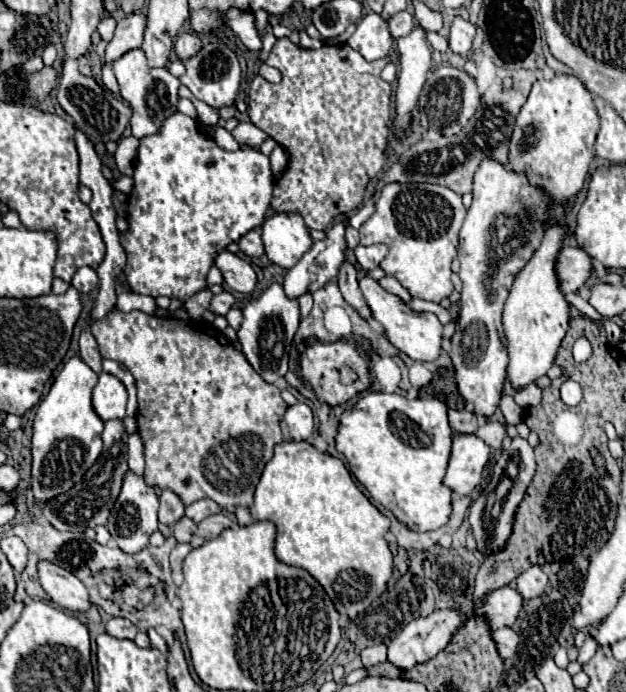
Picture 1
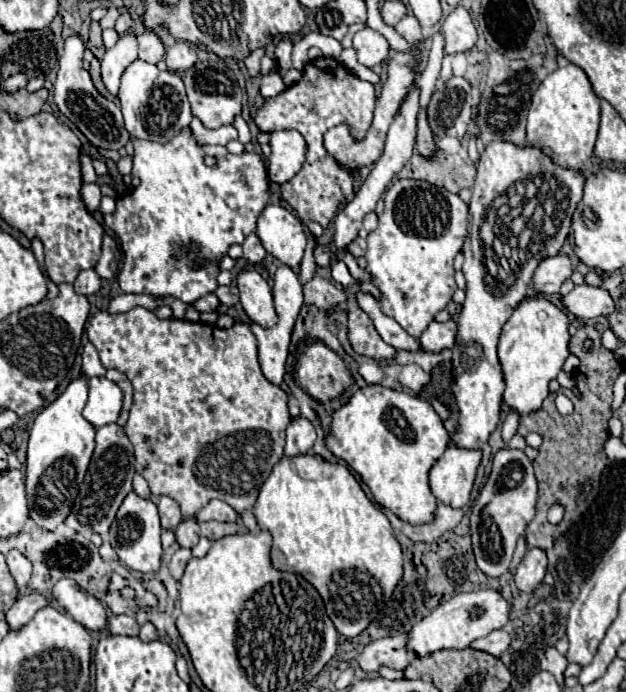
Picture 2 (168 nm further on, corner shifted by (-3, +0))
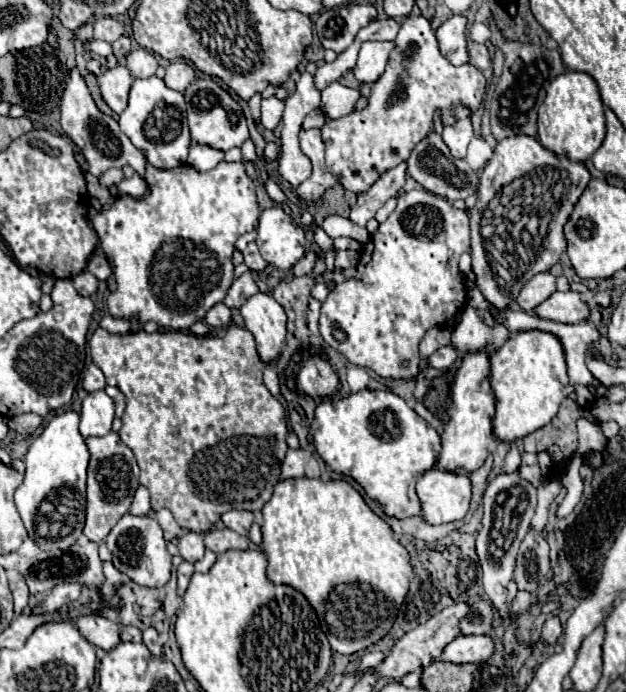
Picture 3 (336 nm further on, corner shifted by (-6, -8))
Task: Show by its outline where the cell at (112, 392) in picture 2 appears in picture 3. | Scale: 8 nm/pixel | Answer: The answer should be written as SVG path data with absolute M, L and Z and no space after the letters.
M104 390L90 392L82 400L80 434L84 438L88 438L88 436L106 436L110 432L112 420L114 420L114 402Z

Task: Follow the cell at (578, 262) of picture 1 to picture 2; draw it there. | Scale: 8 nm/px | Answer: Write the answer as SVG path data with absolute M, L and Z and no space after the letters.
M557 254L557 256L545 258L537 266L535 276L533 276L533 288L535 288L535 292L539 292L543 296L559 294L561 284L571 278L573 270L575 270L573 262L565 254Z

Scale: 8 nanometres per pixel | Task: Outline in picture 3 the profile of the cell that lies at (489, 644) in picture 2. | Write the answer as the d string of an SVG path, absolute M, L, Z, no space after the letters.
M456 636L444 650L440 660L452 664L484 662L494 652L494 640L490 636Z

